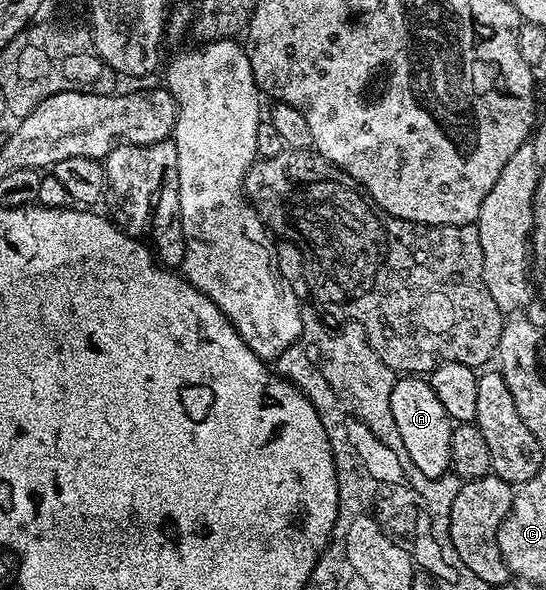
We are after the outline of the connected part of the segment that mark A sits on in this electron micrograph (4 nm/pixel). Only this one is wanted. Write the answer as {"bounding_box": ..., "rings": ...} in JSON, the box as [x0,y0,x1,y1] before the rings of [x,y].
{"bounding_box":[391,377,453,479],"rings":[[[399,377],[396,378],[391,394],[391,408],[393,409],[393,421],[397,421],[397,433],[401,433],[401,441],[417,469],[425,473],[425,477],[439,479],[448,474],[451,465],[451,428],[453,421],[445,413],[441,401],[437,401],[437,393],[433,393],[430,382],[423,377]]]}

